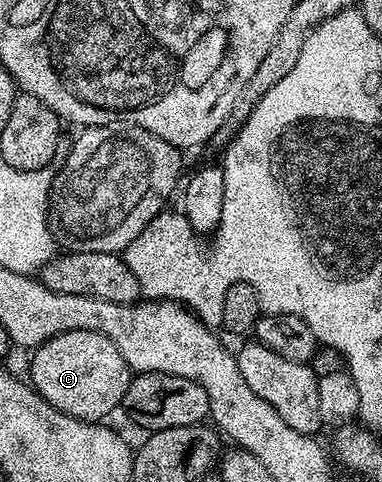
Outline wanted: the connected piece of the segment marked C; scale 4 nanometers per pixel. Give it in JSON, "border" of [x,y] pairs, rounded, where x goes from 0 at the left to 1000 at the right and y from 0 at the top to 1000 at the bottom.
{"border":[[[225,685],[165,689],[94,720],[84,734],[76,751],[81,799],[154,855],[212,876],[262,878],[317,842],[343,790],[343,770],[312,722],[301,722],[280,697]]]}

